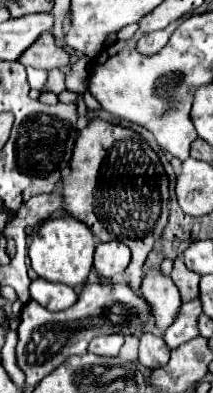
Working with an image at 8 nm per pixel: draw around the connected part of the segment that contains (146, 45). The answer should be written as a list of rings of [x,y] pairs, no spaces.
[[[180,19],[176,20],[169,24],[169,27],[165,27],[165,29],[161,29],[159,31],[159,37],[157,39],[151,39],[151,35],[145,35],[139,43],[137,43],[137,49],[139,49],[139,53],[143,53],[143,55],[155,55],[165,43],[167,43],[167,39],[169,39],[169,35],[171,35],[171,31],[176,29],[180,24]]]

